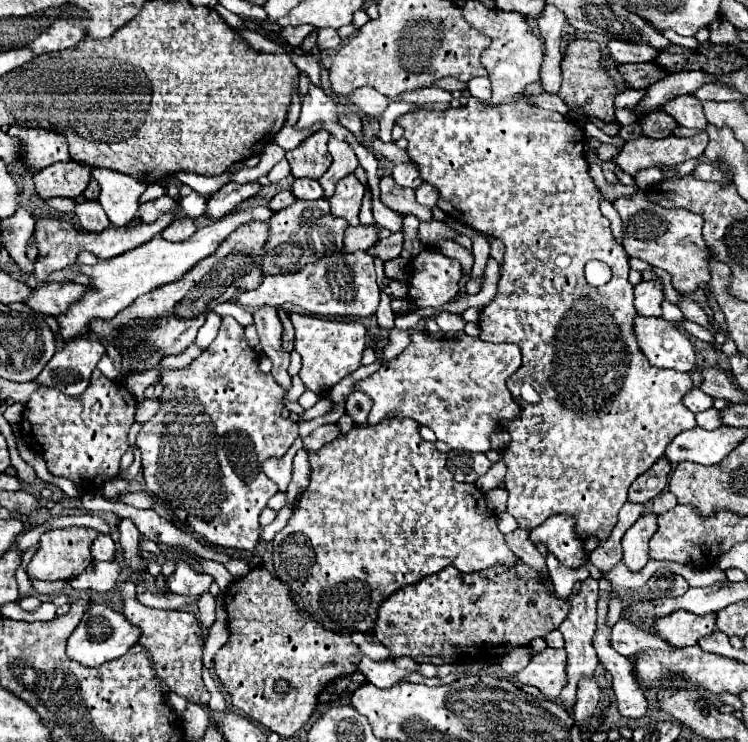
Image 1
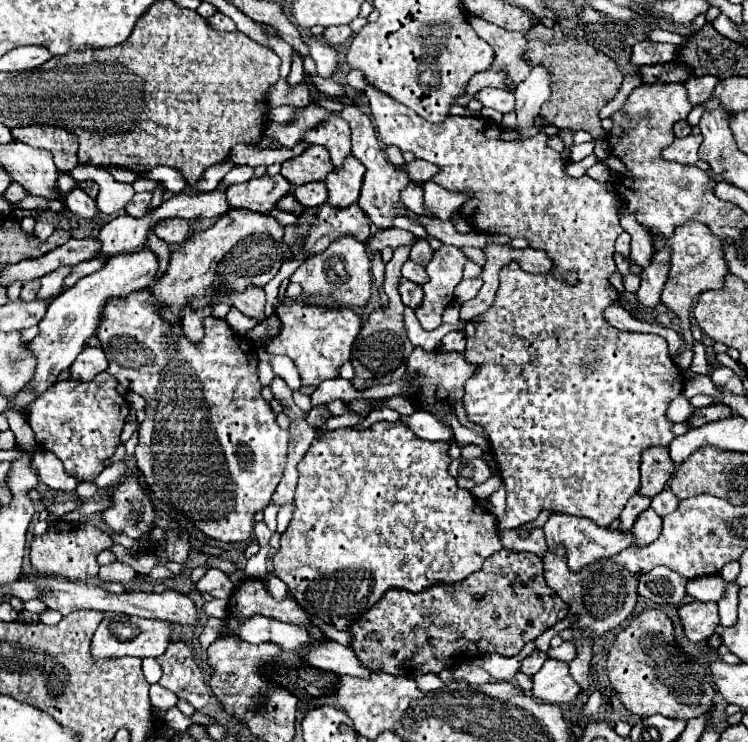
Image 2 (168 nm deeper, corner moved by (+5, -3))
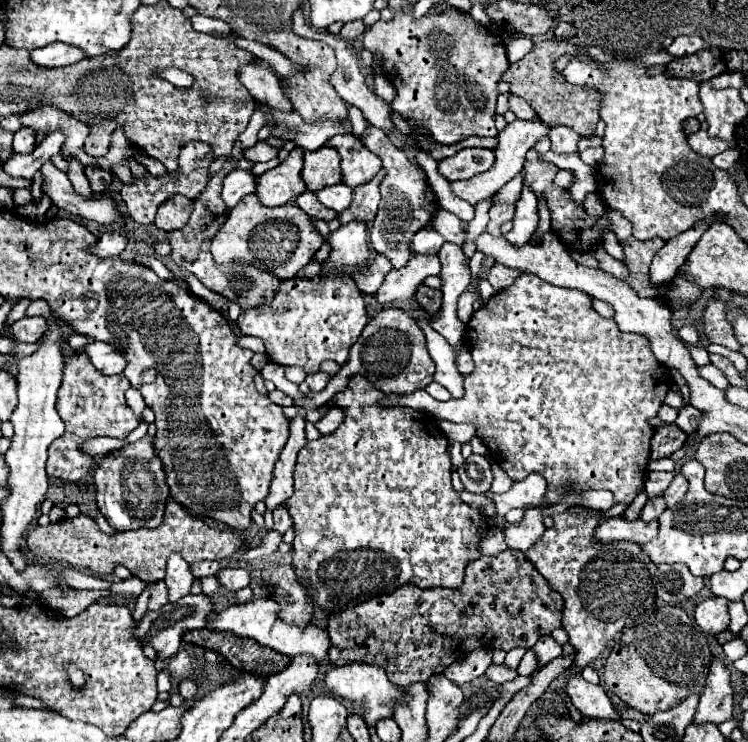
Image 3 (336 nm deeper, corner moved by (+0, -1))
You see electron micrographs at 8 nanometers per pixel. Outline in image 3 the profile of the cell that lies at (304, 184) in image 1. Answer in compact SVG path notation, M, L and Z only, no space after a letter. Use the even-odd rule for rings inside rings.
M344 183L326 187L324 191L318 191L316 195L318 195L322 205L326 205L328 209L334 209L336 213L346 211L350 207L350 203L352 203L352 189L348 185L344 185Z

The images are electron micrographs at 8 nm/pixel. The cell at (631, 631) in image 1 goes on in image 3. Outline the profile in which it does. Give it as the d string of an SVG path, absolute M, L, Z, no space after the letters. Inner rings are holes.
M474 649L466 659L452 663L444 671L444 675L456 685L464 685L464 683L470 683L472 679L484 675L484 671L490 667L490 663L492 663L490 649Z

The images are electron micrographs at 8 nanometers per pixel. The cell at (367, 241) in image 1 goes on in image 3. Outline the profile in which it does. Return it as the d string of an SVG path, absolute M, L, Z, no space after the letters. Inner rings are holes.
M426 227L426 229L420 229L414 235L414 239L412 239L412 251L426 253L426 255L436 255L444 243L446 241L444 241L444 237L438 231L434 231L432 227Z

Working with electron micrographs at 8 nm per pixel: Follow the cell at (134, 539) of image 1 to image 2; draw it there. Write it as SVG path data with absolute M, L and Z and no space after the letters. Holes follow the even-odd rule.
M129 475L113 489L111 495L115 507L103 511L103 521L115 531L139 539L153 529L155 507L149 499L147 485L143 479Z

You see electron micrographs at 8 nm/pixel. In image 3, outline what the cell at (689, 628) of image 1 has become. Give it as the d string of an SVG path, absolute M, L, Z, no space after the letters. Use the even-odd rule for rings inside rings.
M710 597L710 599L702 601L696 607L694 619L700 625L700 629L704 633L710 633L710 635L716 635L716 633L728 629L728 623L730 623L728 599L724 599L724 597Z

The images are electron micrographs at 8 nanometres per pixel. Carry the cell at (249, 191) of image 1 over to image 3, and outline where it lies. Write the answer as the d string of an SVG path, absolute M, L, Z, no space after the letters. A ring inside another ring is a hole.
M296 147L290 151L286 161L260 175L256 179L258 199L268 207L276 207L292 203L298 195L302 195L306 191L306 183L300 175L302 161L304 161L304 151Z

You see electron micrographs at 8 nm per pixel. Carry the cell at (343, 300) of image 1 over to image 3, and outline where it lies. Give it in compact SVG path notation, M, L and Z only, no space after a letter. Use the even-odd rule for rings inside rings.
M350 221L346 225L340 225L330 235L330 267L334 271L340 271L350 265L366 263L370 251L368 251L368 237L366 237L366 225L362 221Z

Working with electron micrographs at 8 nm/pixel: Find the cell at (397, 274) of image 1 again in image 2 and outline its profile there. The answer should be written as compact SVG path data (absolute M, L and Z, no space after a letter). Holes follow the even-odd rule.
M407 279L399 281L399 293L403 297L403 303L411 309L415 309L415 303L421 303L421 299L423 299L421 285L417 285L413 281L407 281Z

